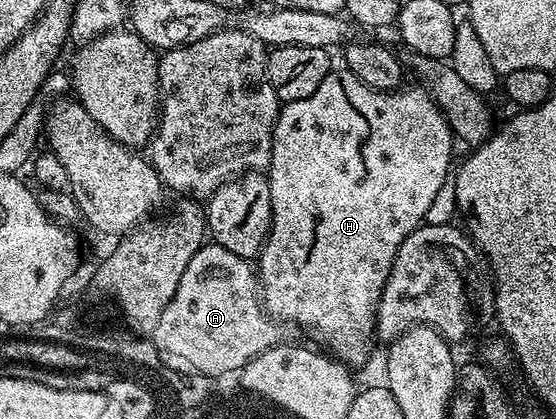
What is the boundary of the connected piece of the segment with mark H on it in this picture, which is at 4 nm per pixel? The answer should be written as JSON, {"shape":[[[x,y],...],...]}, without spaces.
{"shape":[[[333,70],[327,75],[325,82],[321,82],[321,86],[317,86],[313,94],[309,94],[309,98],[286,101],[280,107],[273,130],[273,150],[269,169],[271,232],[257,257],[257,275],[261,285],[263,306],[276,321],[288,320],[289,323],[312,332],[331,356],[348,366],[366,362],[367,355],[371,352],[371,336],[373,340],[375,332],[375,313],[385,282],[389,278],[389,270],[393,270],[393,258],[397,258],[401,242],[405,242],[405,238],[409,238],[409,234],[413,234],[413,230],[428,219],[427,211],[434,206],[443,183],[446,180],[448,183],[449,173],[452,171],[451,147],[457,144],[457,140],[449,122],[443,116],[442,110],[435,105],[435,100],[426,88],[407,87],[400,87],[394,92],[379,92],[376,88],[365,86],[365,82],[361,82],[349,71]]]}

